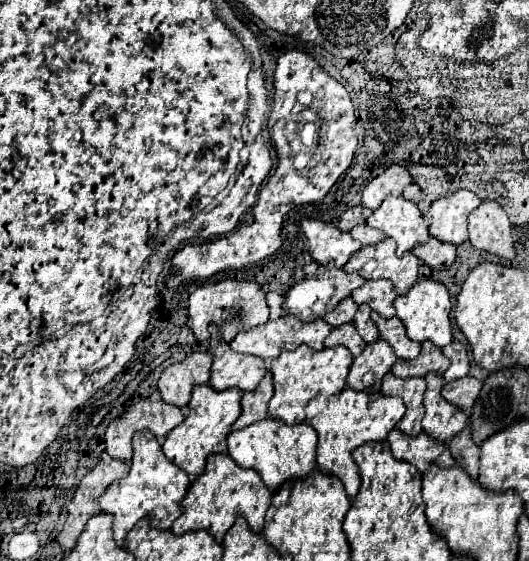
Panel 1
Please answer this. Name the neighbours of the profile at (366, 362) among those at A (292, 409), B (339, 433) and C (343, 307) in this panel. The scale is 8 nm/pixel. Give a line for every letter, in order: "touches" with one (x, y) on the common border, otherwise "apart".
A: touches (348, 370)
B: touches (352, 388)
C: apart

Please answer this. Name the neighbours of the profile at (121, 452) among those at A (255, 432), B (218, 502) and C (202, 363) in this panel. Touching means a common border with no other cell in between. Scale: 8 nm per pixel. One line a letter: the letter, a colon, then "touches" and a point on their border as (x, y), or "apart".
A: apart
B: apart
C: touches (171, 403)

